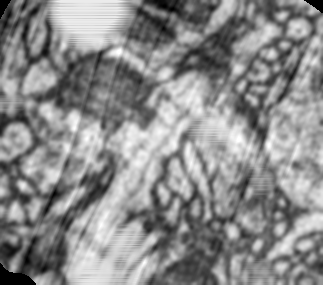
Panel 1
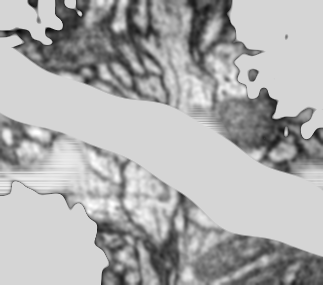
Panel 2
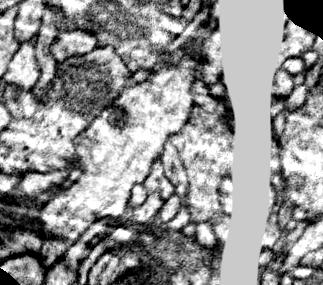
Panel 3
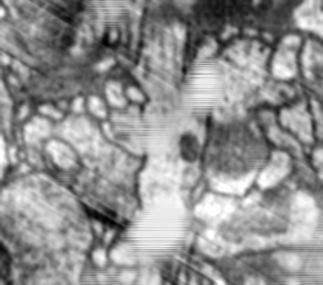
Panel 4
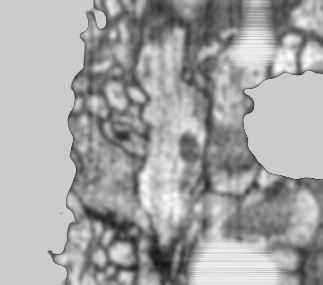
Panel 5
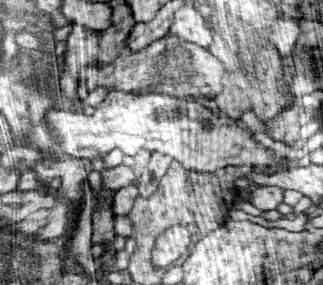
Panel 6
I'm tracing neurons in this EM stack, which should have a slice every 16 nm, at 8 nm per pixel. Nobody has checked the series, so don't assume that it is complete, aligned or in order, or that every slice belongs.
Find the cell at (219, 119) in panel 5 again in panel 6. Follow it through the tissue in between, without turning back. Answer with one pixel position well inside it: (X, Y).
(177, 67)

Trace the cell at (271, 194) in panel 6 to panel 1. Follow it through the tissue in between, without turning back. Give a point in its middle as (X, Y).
(259, 70)

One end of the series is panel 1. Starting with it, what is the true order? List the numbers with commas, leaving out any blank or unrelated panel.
1, 2, 3, 4, 5, 6

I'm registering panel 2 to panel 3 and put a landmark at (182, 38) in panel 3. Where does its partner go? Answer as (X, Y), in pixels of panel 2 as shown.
(172, 280)

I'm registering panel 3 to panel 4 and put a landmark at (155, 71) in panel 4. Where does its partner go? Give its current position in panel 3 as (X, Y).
(102, 199)

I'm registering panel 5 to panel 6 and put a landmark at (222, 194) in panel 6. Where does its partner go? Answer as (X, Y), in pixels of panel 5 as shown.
(119, 213)

